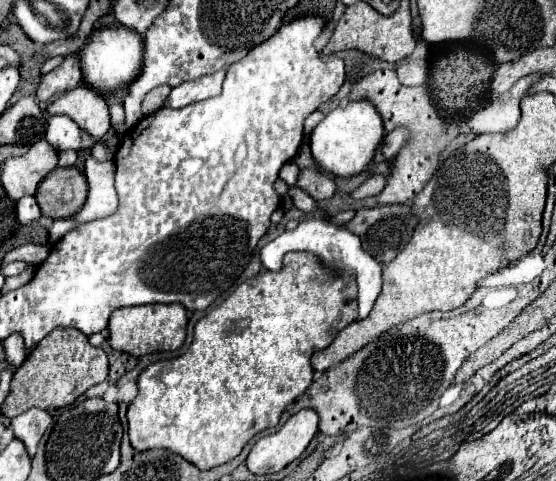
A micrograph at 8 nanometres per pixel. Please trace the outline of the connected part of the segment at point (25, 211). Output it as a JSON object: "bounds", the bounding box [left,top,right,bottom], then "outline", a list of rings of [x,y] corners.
{"bounds":[16,196,42,224],"outline":[[[34,196],[20,198],[16,210],[18,210],[18,220],[20,220],[22,224],[34,222],[34,220],[38,220],[38,218],[42,216],[42,214],[40,214],[40,208],[38,208],[38,204],[36,204],[36,200],[34,200]]]}

